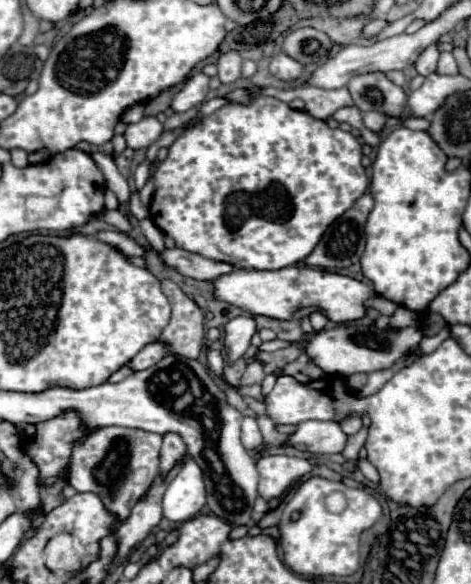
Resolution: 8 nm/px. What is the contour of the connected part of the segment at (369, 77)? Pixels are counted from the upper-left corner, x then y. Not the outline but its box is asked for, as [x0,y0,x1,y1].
[348,73,406,117]

